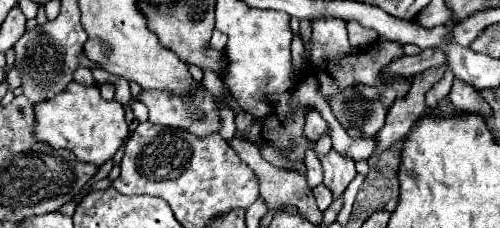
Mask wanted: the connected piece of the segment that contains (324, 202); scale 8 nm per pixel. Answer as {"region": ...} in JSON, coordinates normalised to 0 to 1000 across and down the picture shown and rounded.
{"region":[[[650,807],[630,816],[630,825],[626,825],[626,851],[630,851],[630,868],[634,868],[634,904],[638,904],[638,921],[658,912],[658,895],[666,886],[666,851],[658,842],[658,825],[650,825]]]}

